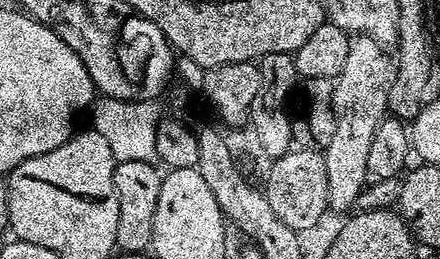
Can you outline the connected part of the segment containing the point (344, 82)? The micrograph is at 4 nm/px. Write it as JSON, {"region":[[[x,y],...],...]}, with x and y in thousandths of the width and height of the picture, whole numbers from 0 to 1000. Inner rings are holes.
{"region":[[[836,135],[805,139],[789,174],[784,251],[757,313],[757,436],[766,498],[757,498],[757,544],[748,544],[734,583],[739,668],[748,680],[743,795],[755,819],[795,819],[811,761],[836,710],[830,649],[839,610],[839,560],[848,560],[857,483],[882,456],[884,344],[893,336],[900,259],[900,232],[870,197],[877,197],[873,170],[841,151]]]}

